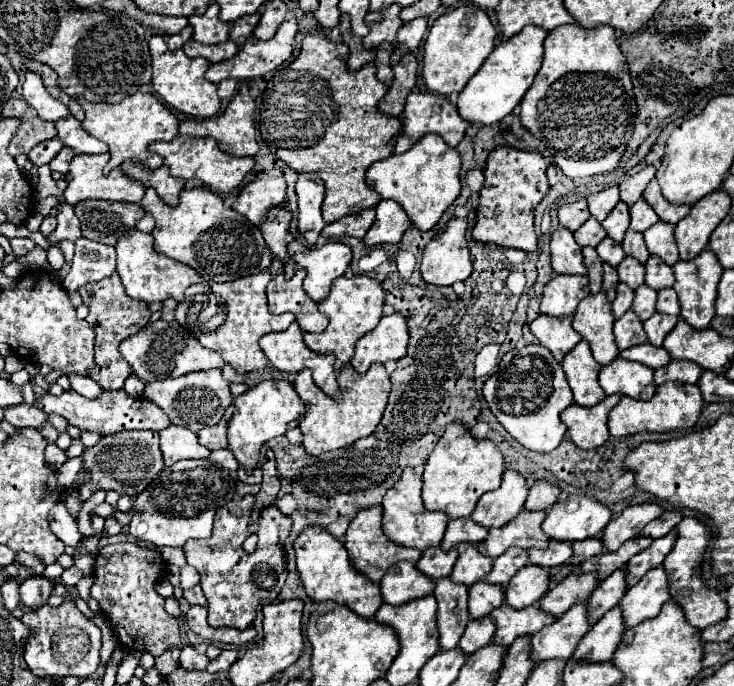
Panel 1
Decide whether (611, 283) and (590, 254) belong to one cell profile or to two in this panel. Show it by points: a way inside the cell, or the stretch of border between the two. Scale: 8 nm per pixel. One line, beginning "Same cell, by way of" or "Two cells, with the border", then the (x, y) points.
Two cells, with the border (602, 290), (604, 262)

